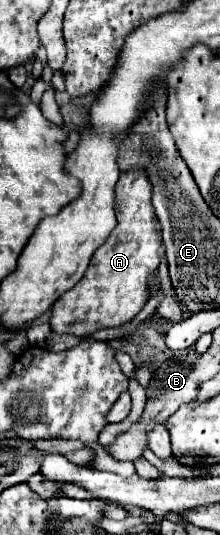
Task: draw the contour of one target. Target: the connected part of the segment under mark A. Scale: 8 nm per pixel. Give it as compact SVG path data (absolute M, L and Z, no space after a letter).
M130 168L120 174L116 184L116 218L118 226L94 252L84 278L54 302L50 326L56 334L90 336L100 328L122 326L130 322L148 302L150 278L160 266L162 228L152 208L152 184L144 168Z

